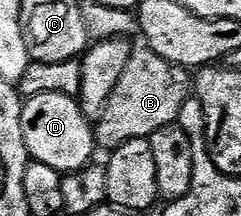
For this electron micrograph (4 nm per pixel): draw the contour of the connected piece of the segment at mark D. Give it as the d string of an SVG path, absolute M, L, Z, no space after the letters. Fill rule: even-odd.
M34 95L23 102L22 139L28 148L28 156L46 167L54 167L61 175L77 173L93 160L92 149L97 148L93 126L80 109L75 97L58 95Z

